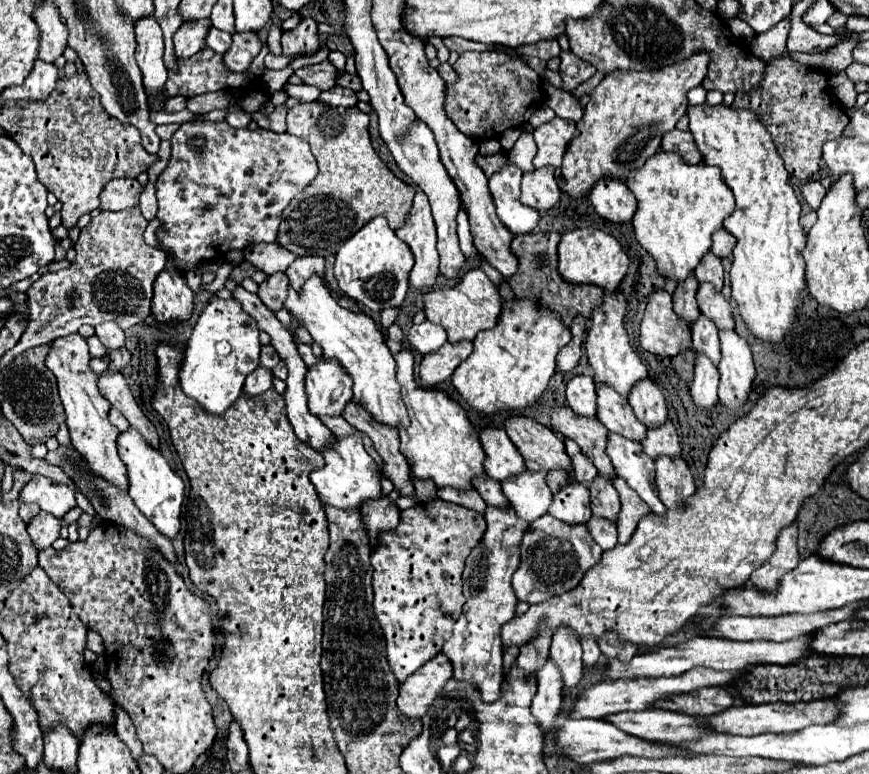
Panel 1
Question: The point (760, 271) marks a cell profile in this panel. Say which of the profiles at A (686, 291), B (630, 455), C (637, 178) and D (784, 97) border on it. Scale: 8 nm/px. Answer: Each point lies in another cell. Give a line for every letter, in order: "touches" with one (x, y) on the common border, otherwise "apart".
A: apart
B: apart
C: touches (726, 185)
D: touches (770, 135)

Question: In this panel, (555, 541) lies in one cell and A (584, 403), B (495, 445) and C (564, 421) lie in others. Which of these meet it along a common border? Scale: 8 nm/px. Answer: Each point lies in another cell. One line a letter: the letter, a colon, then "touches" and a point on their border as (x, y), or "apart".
A: apart
B: apart
C: apart

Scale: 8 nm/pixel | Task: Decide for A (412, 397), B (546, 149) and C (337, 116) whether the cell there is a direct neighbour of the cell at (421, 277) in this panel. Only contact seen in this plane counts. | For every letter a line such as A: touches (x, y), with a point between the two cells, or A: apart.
A: apart
B: apart
C: touches (408, 212)

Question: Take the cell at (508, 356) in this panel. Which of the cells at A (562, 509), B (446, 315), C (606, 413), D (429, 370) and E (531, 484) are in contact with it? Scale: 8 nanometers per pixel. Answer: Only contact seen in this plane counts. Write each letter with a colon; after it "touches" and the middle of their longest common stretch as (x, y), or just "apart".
A: apart
B: touches (494, 324)
C: apart
D: touches (462, 360)
E: apart

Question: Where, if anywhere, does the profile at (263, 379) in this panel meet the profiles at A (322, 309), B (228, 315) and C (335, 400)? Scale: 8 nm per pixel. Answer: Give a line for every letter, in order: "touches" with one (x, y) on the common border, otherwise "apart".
A: apart
B: touches (246, 378)
C: apart

